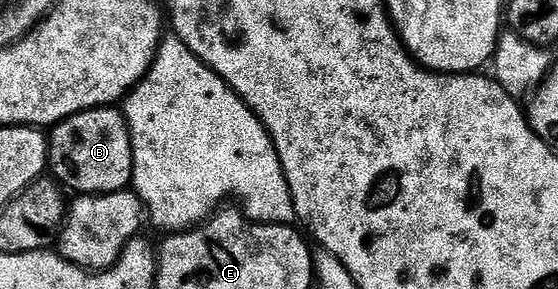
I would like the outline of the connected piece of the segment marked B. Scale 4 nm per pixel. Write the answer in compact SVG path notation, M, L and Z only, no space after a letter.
M103 106L69 116L49 133L48 164L52 172L54 168L53 179L67 189L75 188L78 194L109 194L129 189L134 179L134 151L125 115L117 107Z

